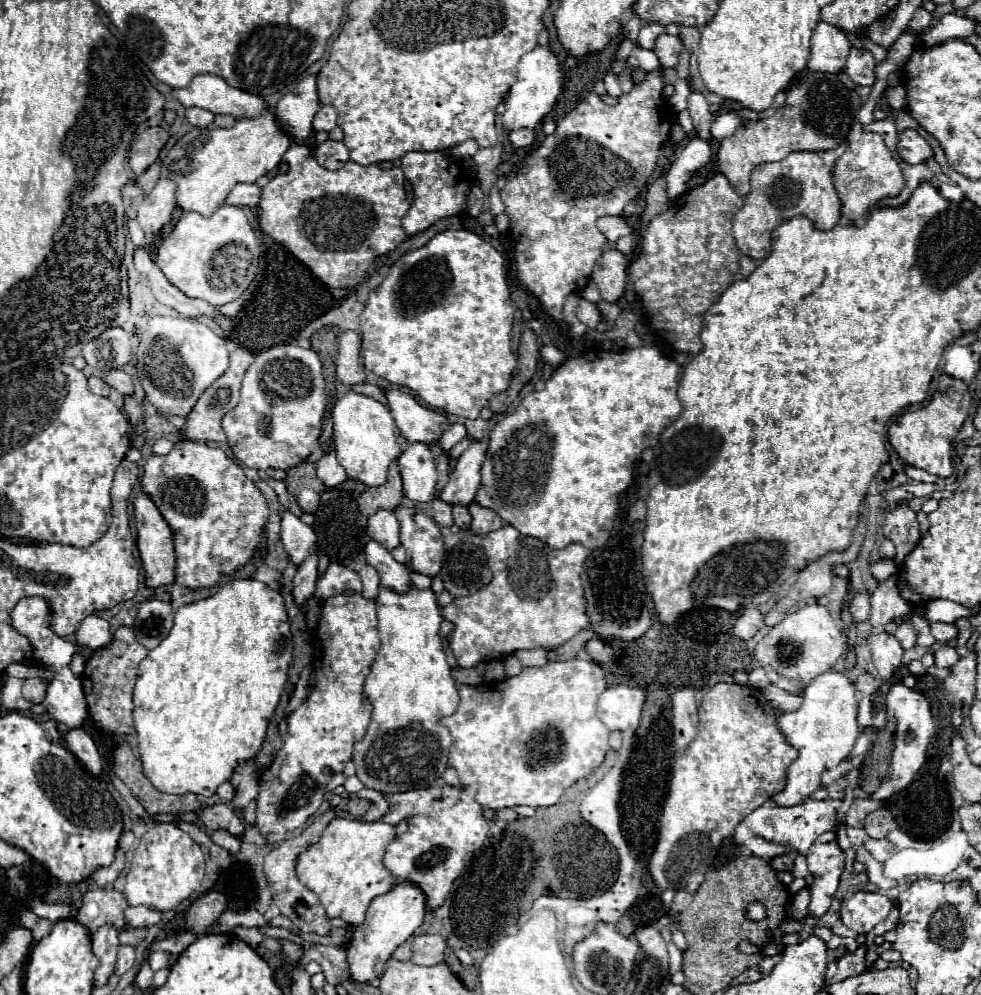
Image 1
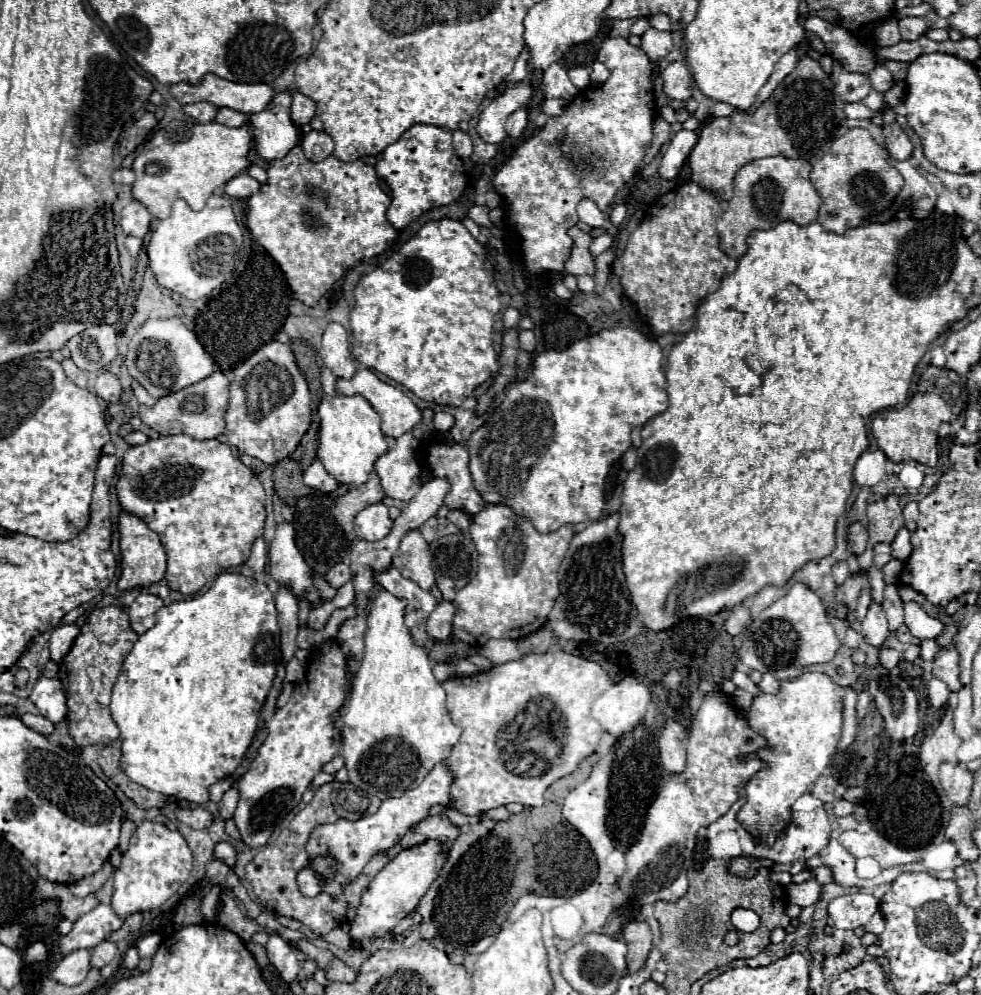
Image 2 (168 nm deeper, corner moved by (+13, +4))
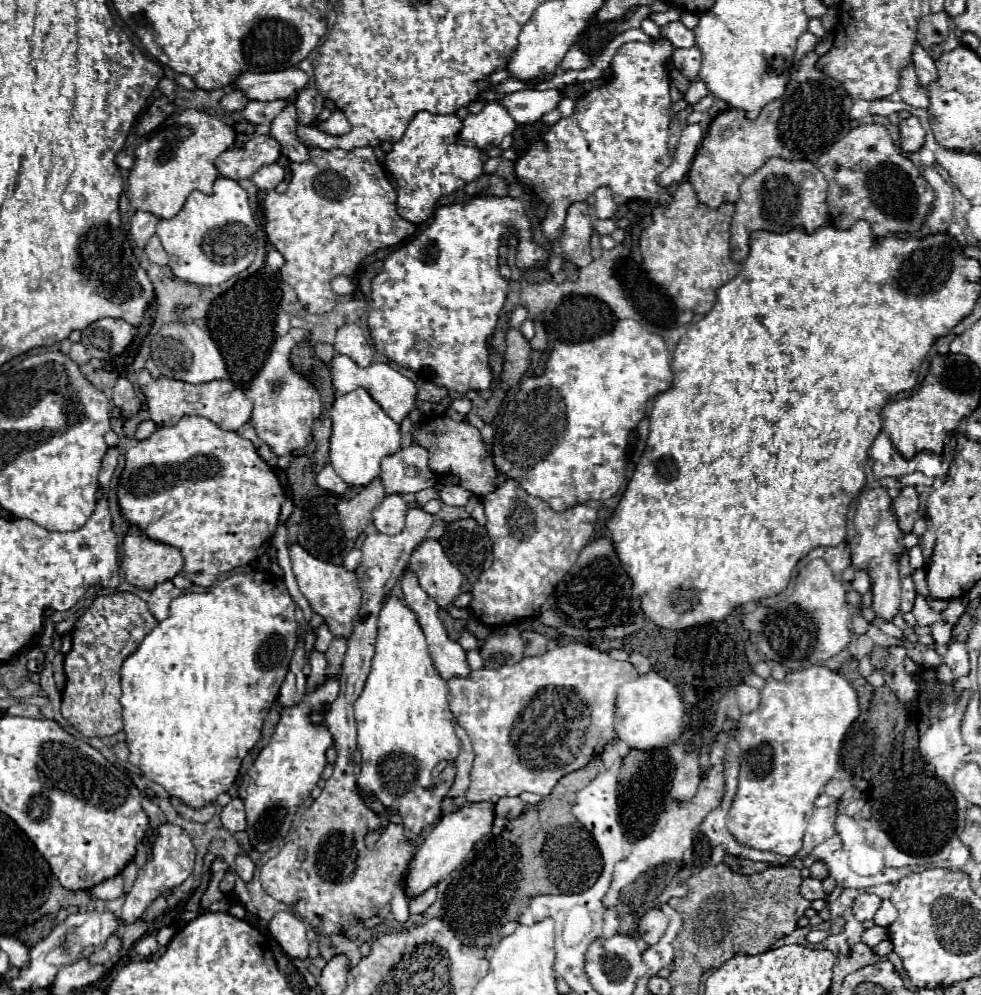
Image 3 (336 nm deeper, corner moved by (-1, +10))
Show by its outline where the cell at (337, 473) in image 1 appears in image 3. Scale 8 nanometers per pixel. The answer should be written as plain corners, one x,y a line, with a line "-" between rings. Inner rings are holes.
326,465
326,467
316,475
316,483
318,483
322,489
334,493
334,495
342,495
342,493
346,491
346,487
348,487
348,485
336,475
336,471
332,469
332,465

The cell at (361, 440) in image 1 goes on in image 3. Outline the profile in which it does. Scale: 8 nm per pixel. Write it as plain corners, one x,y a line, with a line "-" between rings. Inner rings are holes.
354,389
336,397
332,411
332,439
330,439
330,465
340,473
348,485
368,485
380,475
380,461
400,449
400,427
382,407
368,395
366,389

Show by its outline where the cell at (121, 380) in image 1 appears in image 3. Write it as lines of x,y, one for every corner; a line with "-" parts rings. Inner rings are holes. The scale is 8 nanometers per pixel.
120,377
116,387
114,387
114,395
112,395
112,401
114,405
122,411
122,417
132,417
140,411
140,399
136,399
136,393
134,393
134,387
128,379

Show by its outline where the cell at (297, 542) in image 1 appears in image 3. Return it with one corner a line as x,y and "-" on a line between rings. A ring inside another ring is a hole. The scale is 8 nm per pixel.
300,545
290,547
290,561
292,561
292,569
300,585
300,591
308,599
312,611
324,617
324,623
328,625
334,637
348,637
352,633
352,619
358,613
360,599
362,599
362,591
356,575
348,571
344,565
318,561
310,553
306,553

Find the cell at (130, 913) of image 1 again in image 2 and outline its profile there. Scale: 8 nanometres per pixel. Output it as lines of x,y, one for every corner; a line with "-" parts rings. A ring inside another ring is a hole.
98,905
90,913
82,915
76,923
74,929
60,937
60,951
62,955
76,951
76,949
94,949
98,943
110,937
116,929
120,929
124,923
124,917
118,917
112,905

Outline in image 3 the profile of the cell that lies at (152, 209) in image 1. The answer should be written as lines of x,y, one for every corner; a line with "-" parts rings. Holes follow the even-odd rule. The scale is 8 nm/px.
138,211
134,217
132,217
132,223
130,223
130,233
136,241
136,245
140,249
144,249
144,245
150,241
150,237
154,235
156,231
156,223
158,223
158,217
154,217
152,213
142,213

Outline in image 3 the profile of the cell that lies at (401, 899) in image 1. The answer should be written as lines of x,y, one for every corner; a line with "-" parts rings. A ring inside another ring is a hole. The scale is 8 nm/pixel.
482,801
482,803
466,803
458,807
454,813
444,815
432,831
424,837
424,843
416,849
414,859
408,867
408,879
406,879
406,893
408,897
416,897
424,893
428,887
436,885
444,877
448,877
472,851
472,847
492,831
494,821
494,803

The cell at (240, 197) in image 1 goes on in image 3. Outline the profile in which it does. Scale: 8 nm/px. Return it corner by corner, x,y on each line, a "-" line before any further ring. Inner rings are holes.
272,163
272,165
264,165
264,167
260,167
256,173
254,173
254,177
252,177
252,181
254,181
254,185
258,187
258,189
262,189
262,191
272,191
282,179
284,179
284,169
278,165
278,163

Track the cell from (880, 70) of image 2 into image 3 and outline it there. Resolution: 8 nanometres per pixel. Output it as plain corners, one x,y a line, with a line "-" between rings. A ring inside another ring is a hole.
908,65
902,69
902,79
900,79
900,87
898,87
898,93
902,97
904,103
912,105
912,107
928,107
928,87
922,87
918,83
918,77
916,77
916,71
914,71
914,65

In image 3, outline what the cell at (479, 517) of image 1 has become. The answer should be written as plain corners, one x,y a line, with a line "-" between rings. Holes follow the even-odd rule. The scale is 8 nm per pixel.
448,415
432,417
430,421
420,421
412,431
412,443
414,445
420,443
420,445
424,445
426,449
432,451
430,457
428,457
428,469
432,473
446,471
446,473
458,475
460,485
464,489
476,493
478,497
484,497
484,495
492,493
492,489
496,489
496,483
500,481
500,473
498,473
498,469
496,469
496,465
492,461
492,455
486,451
486,445
484,445
484,441
480,437
480,431
476,427
472,427
470,423
452,421
-
430,437
434,437
436,441
432,441

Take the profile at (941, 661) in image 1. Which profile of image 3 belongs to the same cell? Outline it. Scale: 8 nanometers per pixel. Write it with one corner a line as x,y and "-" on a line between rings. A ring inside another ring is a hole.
946,621
934,623
934,625
932,625
932,637
934,637
936,645
950,643
950,639
952,639
952,625
946,623

